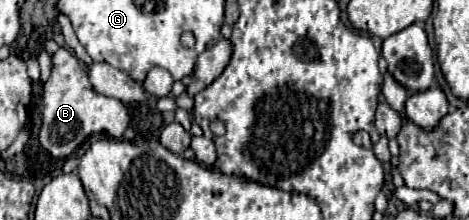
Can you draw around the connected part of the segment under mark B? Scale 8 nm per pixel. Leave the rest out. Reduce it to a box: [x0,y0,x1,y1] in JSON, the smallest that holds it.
[39,47,129,159]

